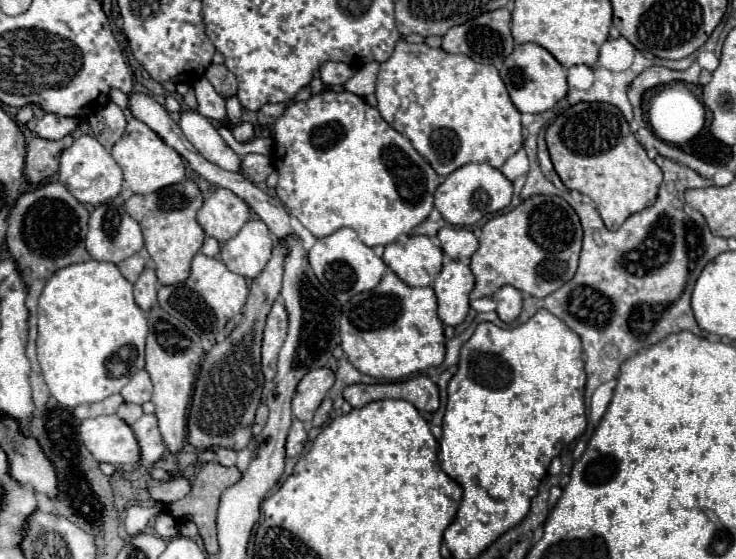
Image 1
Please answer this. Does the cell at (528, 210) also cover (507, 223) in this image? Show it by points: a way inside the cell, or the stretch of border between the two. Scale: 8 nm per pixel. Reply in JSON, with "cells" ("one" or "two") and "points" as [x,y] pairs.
{"cells":"one","points":[[516,213]]}

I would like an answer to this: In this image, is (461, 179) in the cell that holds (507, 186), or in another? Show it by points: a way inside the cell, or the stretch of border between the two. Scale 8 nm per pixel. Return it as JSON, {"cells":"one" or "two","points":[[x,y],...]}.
{"cells":"one","points":[[475,176]]}

